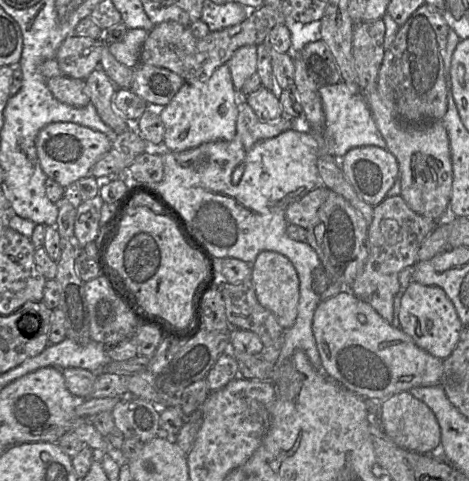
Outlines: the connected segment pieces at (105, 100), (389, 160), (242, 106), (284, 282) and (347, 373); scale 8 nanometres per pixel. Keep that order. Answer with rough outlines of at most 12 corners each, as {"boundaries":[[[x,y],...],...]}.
{"boundaries":[[[100,67],[85,84],[90,102],[116,135],[132,128],[114,108],[117,87]],[[366,145],[340,167],[359,197],[376,206],[399,178],[396,157]],[[245,100],[237,105],[236,136],[246,151],[289,129],[310,129],[303,113],[261,122]],[[262,251],[251,265],[259,303],[284,329],[295,323],[299,279],[292,262]],[[350,291],[318,304],[324,373],[383,401],[443,360]]]}

